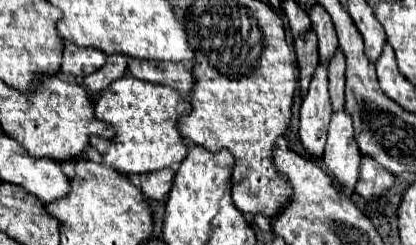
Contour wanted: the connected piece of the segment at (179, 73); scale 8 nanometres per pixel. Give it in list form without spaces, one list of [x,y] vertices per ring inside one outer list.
[[[129,59],[129,73],[157,85],[169,85],[183,95],[189,95],[195,83],[195,77],[181,63],[137,63],[137,59]]]

